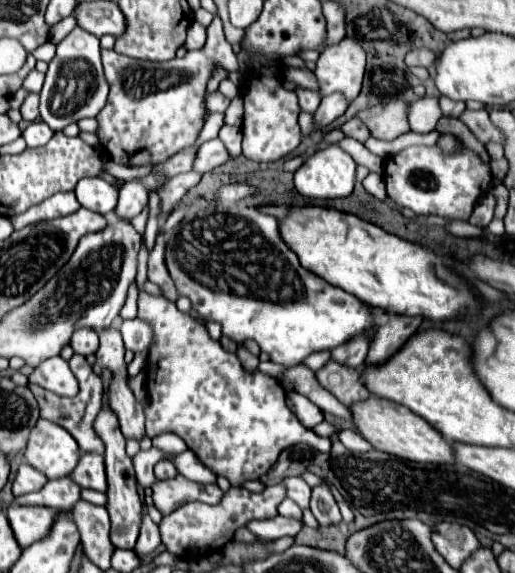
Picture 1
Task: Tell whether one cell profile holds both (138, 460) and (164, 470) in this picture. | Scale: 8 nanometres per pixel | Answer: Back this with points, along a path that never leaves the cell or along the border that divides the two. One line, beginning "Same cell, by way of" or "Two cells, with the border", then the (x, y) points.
Two cells, with the border (156, 479), (156, 477), (154, 476), (154, 466), (156, 466), (156, 464), (159, 461), (168, 460)

